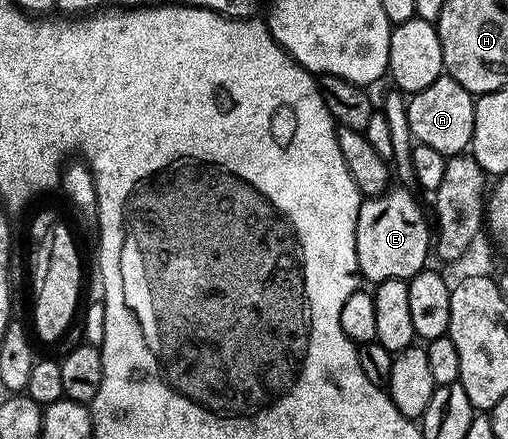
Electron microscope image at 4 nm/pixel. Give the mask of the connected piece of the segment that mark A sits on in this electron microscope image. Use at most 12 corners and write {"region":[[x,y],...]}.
{"region":[[437,78],[407,102],[418,144],[458,157],[473,139],[475,97]]}

